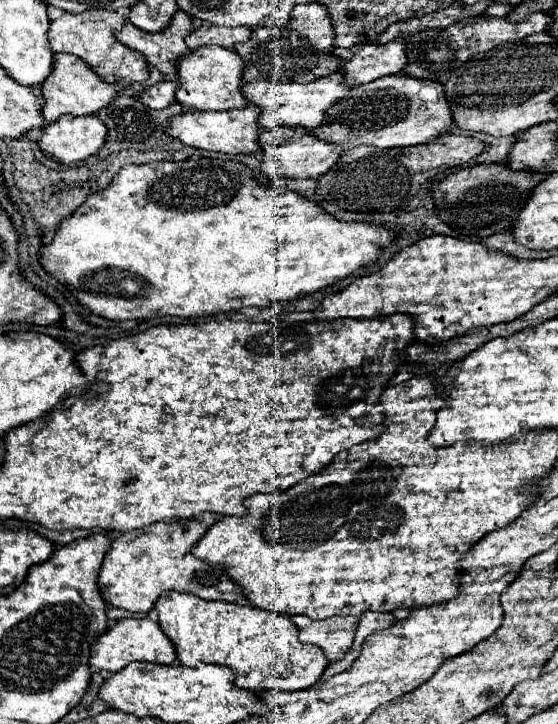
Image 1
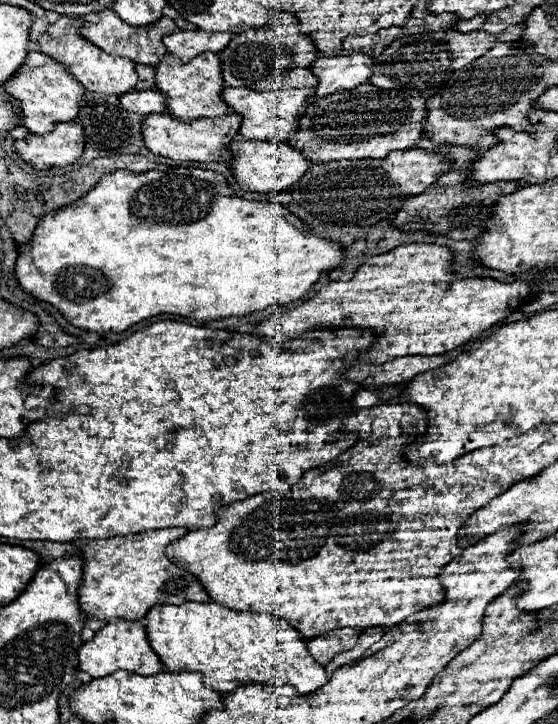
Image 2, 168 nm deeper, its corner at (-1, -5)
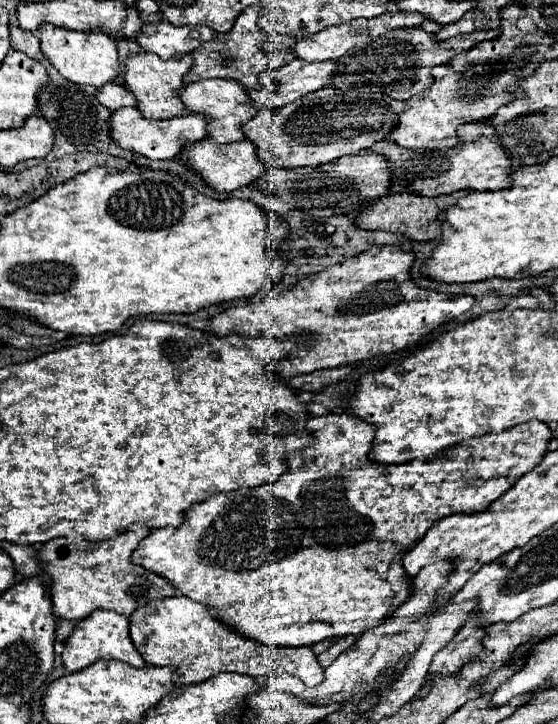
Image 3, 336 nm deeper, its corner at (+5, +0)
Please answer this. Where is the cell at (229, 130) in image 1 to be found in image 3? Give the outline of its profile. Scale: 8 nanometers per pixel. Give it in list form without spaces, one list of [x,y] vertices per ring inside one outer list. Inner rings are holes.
[[[121,107],[111,113],[109,127],[111,127],[109,133],[113,143],[123,147],[125,151],[143,155],[147,159],[175,159],[183,151],[185,143],[201,141],[207,137],[205,117],[197,113],[191,113],[185,117],[173,117],[167,121],[153,121],[153,119],[141,117],[141,113],[135,107]]]

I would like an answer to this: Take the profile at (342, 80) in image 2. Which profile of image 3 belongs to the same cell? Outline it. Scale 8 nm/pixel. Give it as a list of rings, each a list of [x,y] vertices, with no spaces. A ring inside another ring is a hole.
[[[293,59],[291,63],[279,67],[279,69],[269,69],[265,73],[259,75],[261,79],[261,87],[259,89],[247,89],[247,97],[249,103],[255,107],[269,107],[269,109],[277,109],[277,107],[285,107],[287,103],[305,97],[311,91],[317,91],[321,87],[327,87],[331,83],[331,77],[335,73],[337,65],[335,61],[321,61],[321,63],[305,63],[303,59]]]

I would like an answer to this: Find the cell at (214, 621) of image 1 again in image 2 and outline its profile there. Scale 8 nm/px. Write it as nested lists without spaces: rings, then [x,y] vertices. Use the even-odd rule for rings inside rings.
[[[185,602],[179,606],[167,606],[159,604],[153,606],[147,612],[147,638],[151,648],[157,652],[161,662],[165,664],[165,670],[171,672],[183,672],[183,670],[193,670],[199,672],[201,682],[217,692],[229,694],[235,692],[241,686],[247,684],[273,684],[273,686],[283,686],[289,684],[301,694],[311,694],[317,688],[321,688],[329,678],[325,668],[315,662],[315,658],[307,652],[305,640],[299,638],[301,634],[293,628],[279,628],[275,624],[275,618],[269,614],[247,614],[247,612],[237,612],[229,610],[217,602]]]

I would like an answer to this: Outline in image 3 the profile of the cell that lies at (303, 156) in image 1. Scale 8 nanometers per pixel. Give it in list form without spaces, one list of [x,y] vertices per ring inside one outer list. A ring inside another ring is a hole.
[[[201,139],[197,143],[187,143],[187,147],[183,147],[179,159],[193,173],[197,173],[207,187],[211,187],[215,191],[221,191],[221,193],[251,185],[259,177],[263,177],[265,171],[267,171],[267,167],[259,159],[259,155],[253,149],[253,143],[249,143],[249,139],[235,141],[235,143],[229,143],[229,145],[219,145],[219,143],[211,141],[211,139]]]

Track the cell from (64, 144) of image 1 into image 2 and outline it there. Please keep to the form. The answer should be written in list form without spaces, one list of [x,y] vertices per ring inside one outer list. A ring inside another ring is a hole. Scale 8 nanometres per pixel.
[[[61,122],[49,134],[31,134],[15,142],[19,156],[37,170],[55,166],[71,166],[77,162],[85,148],[85,132],[77,122]]]

